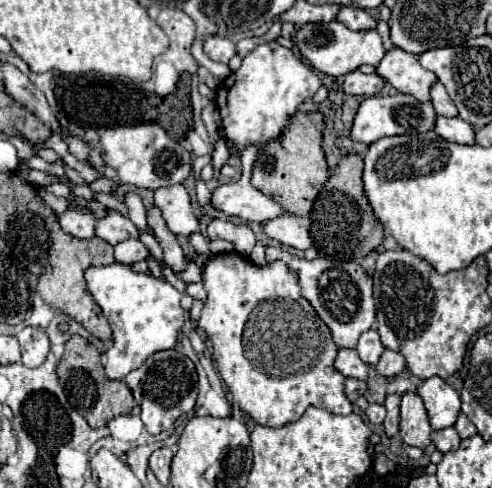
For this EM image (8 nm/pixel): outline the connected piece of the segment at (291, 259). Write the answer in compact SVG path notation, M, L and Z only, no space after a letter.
M266 247L266 261L282 259L300 275L302 297L306 297L320 319L330 327L334 343L338 347L356 347L358 337L368 331L376 319L376 303L372 297L372 277L356 261L332 261L332 259L298 259L280 247Z

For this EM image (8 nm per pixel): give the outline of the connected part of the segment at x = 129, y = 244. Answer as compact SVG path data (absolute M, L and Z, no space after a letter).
M126 239L114 247L114 257L120 263L138 263L150 257L150 251L140 239Z

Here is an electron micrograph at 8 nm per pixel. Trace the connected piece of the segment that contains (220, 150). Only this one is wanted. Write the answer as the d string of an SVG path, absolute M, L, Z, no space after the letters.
M222 139L222 141L216 143L216 149L214 149L214 153L212 153L212 165L214 165L214 169L220 171L220 169L226 165L228 157L230 157L230 153L228 153L228 147L226 147L226 143L224 143L224 139Z

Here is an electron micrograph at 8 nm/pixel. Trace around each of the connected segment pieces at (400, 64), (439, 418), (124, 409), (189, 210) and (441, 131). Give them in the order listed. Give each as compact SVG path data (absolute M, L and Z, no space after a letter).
M394 47L384 55L376 73L382 75L400 93L412 95L422 103L430 103L430 89L438 77L418 63L418 57Z
M430 377L416 389L422 397L432 429L452 427L460 413L460 395L440 377Z
M72 335L64 347L64 355L58 363L58 379L60 385L66 389L68 401L74 409L78 409L78 413L90 423L90 427L104 427L110 419L108 417L116 417L116 415L126 415L132 413L132 409L137 406L130 387L124 381L112 381L106 377L102 363L100 361L100 353L96 347L88 347L90 343L80 337L80 335Z
M172 185L162 187L154 191L156 207L162 211L162 217L168 225L168 229L174 235L192 235L198 233L198 217L194 215L192 199L184 185Z
M436 117L434 121L434 133L438 133L442 139L452 141L452 143L462 143L462 145L472 145L474 143L474 127L460 117Z

